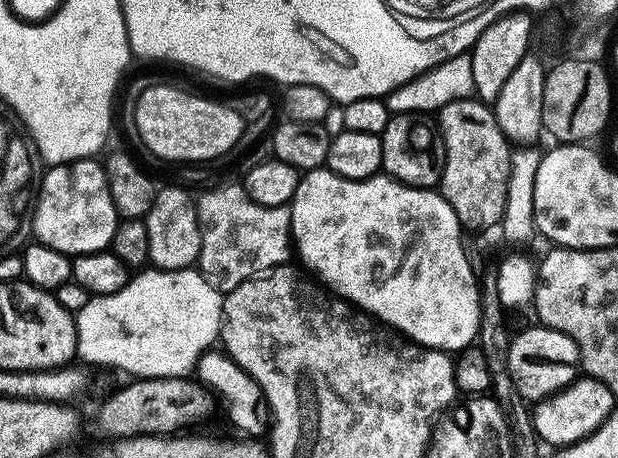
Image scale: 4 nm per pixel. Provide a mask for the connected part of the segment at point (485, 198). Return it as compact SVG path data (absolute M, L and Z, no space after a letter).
M468 96L447 103L437 111L436 118L436 128L446 149L440 182L442 198L456 211L467 230L477 231L499 224L505 215L512 145L501 130L493 108L485 101Z

